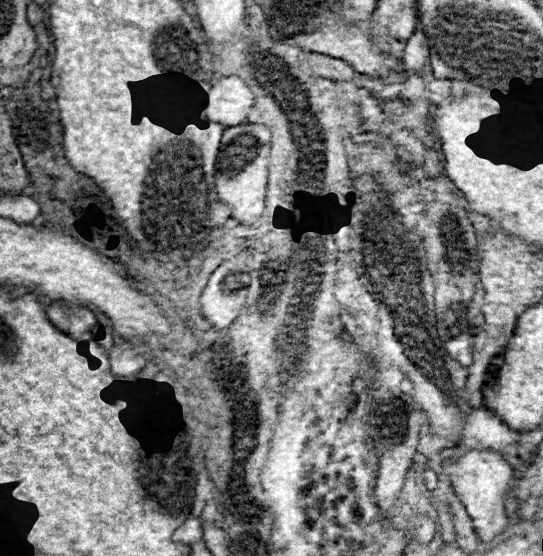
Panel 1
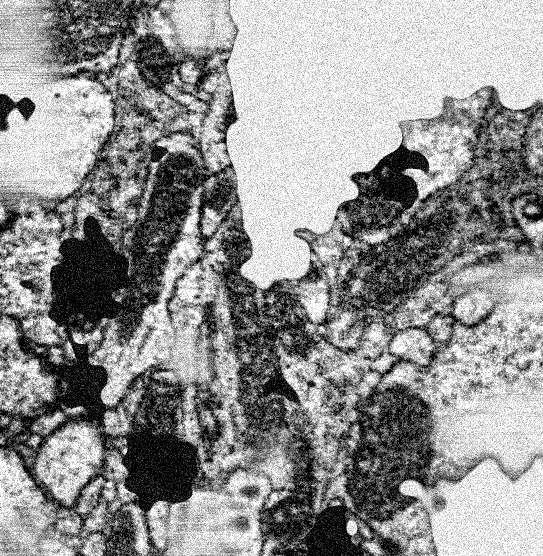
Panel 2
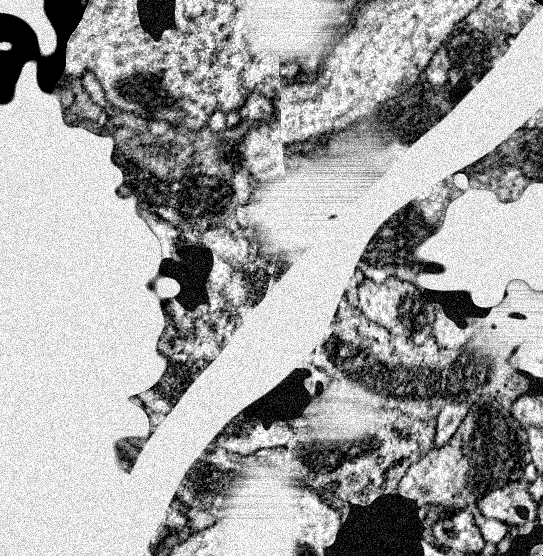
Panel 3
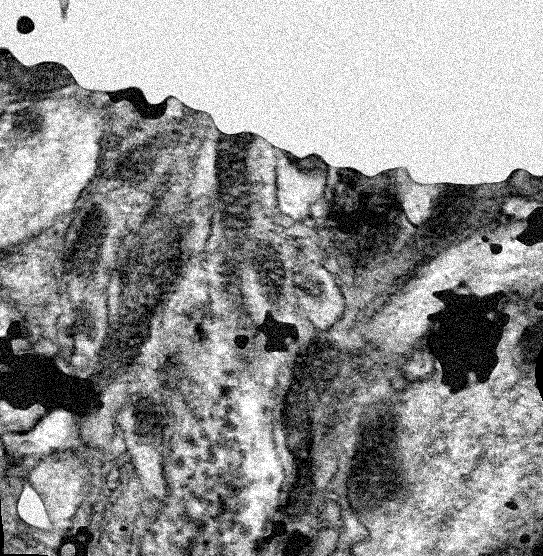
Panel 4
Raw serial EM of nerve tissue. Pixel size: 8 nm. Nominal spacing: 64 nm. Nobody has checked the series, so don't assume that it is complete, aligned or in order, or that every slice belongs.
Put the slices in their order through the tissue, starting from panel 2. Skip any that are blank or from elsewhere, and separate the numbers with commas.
2, 1, 4, 3

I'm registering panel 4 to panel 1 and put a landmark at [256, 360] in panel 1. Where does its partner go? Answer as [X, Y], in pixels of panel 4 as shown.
[286, 360]

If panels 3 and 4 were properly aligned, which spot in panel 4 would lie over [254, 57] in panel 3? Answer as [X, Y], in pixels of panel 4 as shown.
[462, 397]

